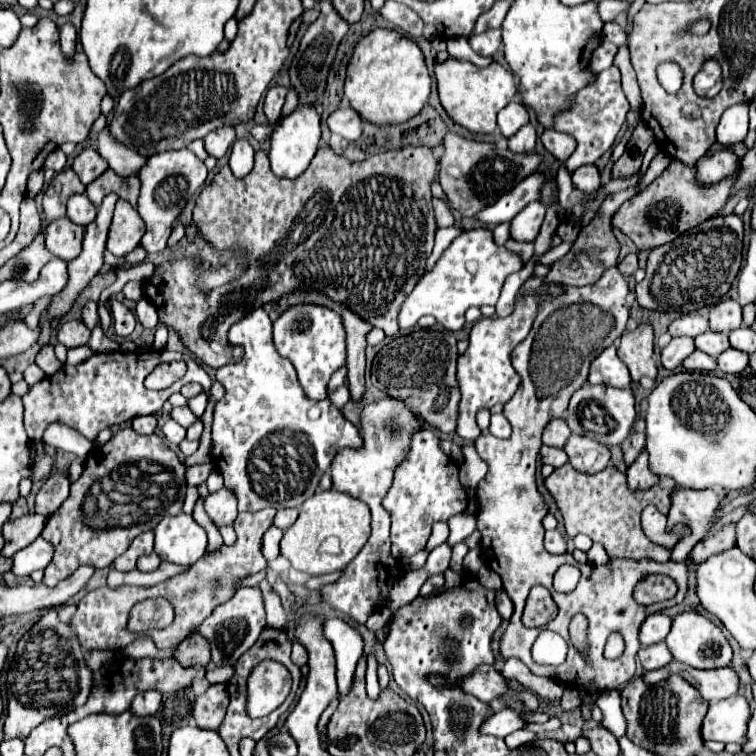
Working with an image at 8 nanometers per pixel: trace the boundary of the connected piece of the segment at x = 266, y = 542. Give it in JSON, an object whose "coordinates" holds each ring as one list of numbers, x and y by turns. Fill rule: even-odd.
{"coordinates":[[271,526,265,536,263,536,263,544,261,544,261,550,263,550,263,556,267,558,267,562,275,560,279,556,279,542,283,538,283,530,279,530,277,526]]}

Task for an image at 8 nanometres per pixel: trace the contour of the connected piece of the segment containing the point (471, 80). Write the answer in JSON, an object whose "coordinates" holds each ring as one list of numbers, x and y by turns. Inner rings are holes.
{"coordinates":[[447,58,441,64,435,64,435,78,439,86,439,98,447,114,461,124,463,128,477,132,477,134,491,134,497,128,497,112,507,106,513,96,517,94,517,80,515,76,503,68,499,62,491,62,485,68,479,68,471,62]]}

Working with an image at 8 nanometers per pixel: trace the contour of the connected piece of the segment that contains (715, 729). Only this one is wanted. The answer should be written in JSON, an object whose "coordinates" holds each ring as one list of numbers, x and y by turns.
{"coordinates":[[741,694,719,700,709,706,703,720,703,738,717,742,745,742,745,730,751,718,751,708]]}

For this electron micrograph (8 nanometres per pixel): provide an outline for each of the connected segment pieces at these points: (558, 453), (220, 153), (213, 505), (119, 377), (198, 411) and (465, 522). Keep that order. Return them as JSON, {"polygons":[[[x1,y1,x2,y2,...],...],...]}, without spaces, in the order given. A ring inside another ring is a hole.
{"polygons":[[[543,446,541,448,541,460,543,464,551,464,553,468,559,468,567,462,567,454,563,448,553,448,553,446]],[[225,126,225,128,219,128,215,132,209,132,205,138,205,150,209,156,215,156,217,160,223,158,227,154,227,150,231,148,231,144,235,142,235,130,231,126]],[[229,488,209,492,205,498,205,510,217,526,231,526,237,518,237,496]],[[149,350,149,352,107,352,107,354,91,354,77,366,69,366,67,362,51,376,45,376,41,382,29,386,29,392,23,396,25,404,25,428,27,436,35,442,41,440,47,424,51,422,65,422,73,430,79,430,91,442,97,434,105,428,125,424,137,416,155,414,161,410,163,402,173,394,179,392,183,384,199,382,203,390,209,394,211,380,207,372,191,360,187,354,169,352,169,350],[171,360,183,360,187,364,185,376,181,376,175,384,165,390,147,390,145,378,155,370,155,366]],[[201,392,201,394,193,396,193,398,189,398,189,400,187,400,187,406,191,408,191,412,193,412,197,418,201,418,203,412,205,412,205,408,207,408,207,394]],[[465,510,465,512,449,518,447,524,449,524,449,532,451,532,447,538,447,544,453,546,453,544,461,542,463,538,467,538,475,530,475,514,469,514]]]}

